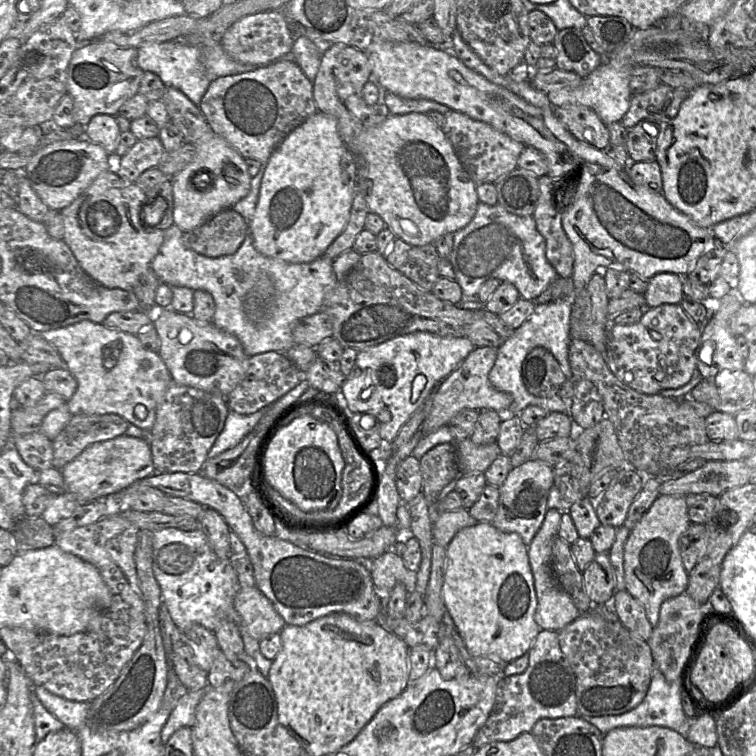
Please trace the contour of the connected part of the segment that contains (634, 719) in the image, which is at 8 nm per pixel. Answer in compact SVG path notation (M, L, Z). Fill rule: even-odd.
M655 667L652 671L649 688L644 699L635 708L619 715L603 715L599 717L583 717L586 721L597 727L603 734L619 727L648 727L661 726L673 729L686 737L689 717L683 711L681 691L677 682L668 682L663 673Z

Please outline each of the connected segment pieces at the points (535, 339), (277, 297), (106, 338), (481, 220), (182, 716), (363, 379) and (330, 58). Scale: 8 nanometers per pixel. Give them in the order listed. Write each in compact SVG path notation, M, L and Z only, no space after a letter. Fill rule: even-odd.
M563 297L550 302L536 302L533 313L498 348L497 358L489 372L488 379L496 390L511 394L513 400L508 409L508 414L520 414L527 406L536 405L549 413L561 412L571 417L573 398L562 399L559 395L552 397L534 396L526 390L521 379L521 373L527 355L536 347L542 347L556 358L567 379L573 378L568 356L569 344L572 339L570 335L572 305L573 301L570 297Z
M174 224L164 231L163 243L151 268L160 282L171 287L209 292L215 303L213 324L237 337L248 357L269 351L286 353L295 344L292 330L296 321L320 312L326 294L338 282L332 268L334 259L326 256L307 263L288 263L267 257L255 249L253 237L248 233L234 254L211 258L186 248L183 233ZM261 273L271 279L273 293L264 304L264 316L254 321L249 318L246 301Z
M82 320L40 334L56 348L64 366L77 380L77 389L67 401L72 416L117 414L145 432L152 430L157 408L173 382L158 353L146 350L137 335L90 320ZM137 405L146 407L145 419L139 419L134 414Z
M478 204L470 223L454 233L449 261L455 280L462 289L461 300L477 300L480 287L486 281L497 278L513 284L520 298L536 301L558 277L546 258L545 239L537 230L533 216L515 215L498 204Z
M205 690L187 691L177 701L167 722L161 730L161 741L166 745L175 731L182 727L192 728L195 724L195 711Z
M417 331L392 338L376 346L358 351L355 365L341 386L343 393L343 400L341 400L341 402L345 409L348 408L351 412L370 414L374 416L377 421L378 415L383 410L388 410L391 419L388 422L379 422L379 435L384 441L384 444L391 444L404 423L417 408L430 397L434 388L451 374L474 349L475 346L466 337L441 337L430 332ZM419 374L423 375L423 377L427 379L427 382L423 389L420 390L419 397L415 397L417 388L413 387L413 382L415 377ZM366 388L369 388L371 394L367 399L362 399L360 394Z
M342 43L332 44L321 57L321 63L313 84L317 111L334 117L345 145L352 150L355 139L363 129L364 118L375 112L363 99L363 87L372 77L368 56L365 51Z

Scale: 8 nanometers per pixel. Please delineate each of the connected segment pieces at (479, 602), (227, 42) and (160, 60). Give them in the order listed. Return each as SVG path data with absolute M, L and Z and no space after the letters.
M477 522L458 531L445 549L442 598L469 653L475 657L495 657L504 664L528 653L541 629L536 622L538 601L528 547L521 536L502 532L490 522Z
M277 9L243 17L224 32L220 38L220 43L232 59L259 67L268 65L291 53L294 38L290 21L282 10Z
M182 41L145 42L137 48L138 65L141 70L157 74L166 87L174 87L186 95L193 103L199 105L211 80L205 73L201 46Z

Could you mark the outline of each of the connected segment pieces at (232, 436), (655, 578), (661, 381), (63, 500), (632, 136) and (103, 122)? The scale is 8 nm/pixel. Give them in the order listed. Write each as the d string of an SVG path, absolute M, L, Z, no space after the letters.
M266 407L255 413L243 415L229 409L224 428L209 450L207 458L216 457L220 453L235 447L255 428L265 410Z
M659 495L631 530L625 543L625 590L643 605L653 628L658 624L661 604L686 593L689 573L683 566L679 540L691 523L685 497Z
M662 304L646 308L639 322L631 325L610 324L605 358L611 372L635 391L660 394L665 389L686 385L697 369L697 349L702 326L693 321L681 304Z
M123 434L116 438L98 442L87 447L73 461L61 469L66 491L53 495L41 515L50 526L68 518L80 506L118 493L135 481L142 480L155 473L150 443L144 438L135 438Z
M642 120L629 129L626 148L635 162L655 161L657 157L658 135L662 125Z
M96 114L83 126L83 132L84 138L102 146L108 155L115 153L121 132L115 116Z

